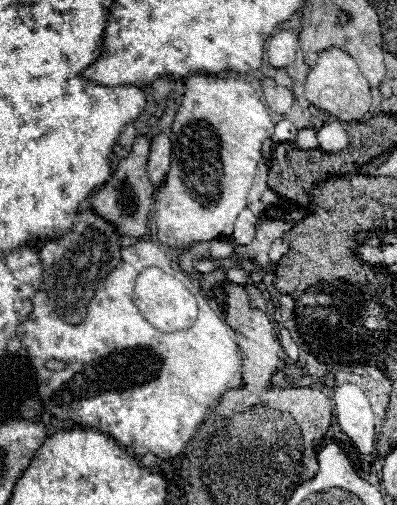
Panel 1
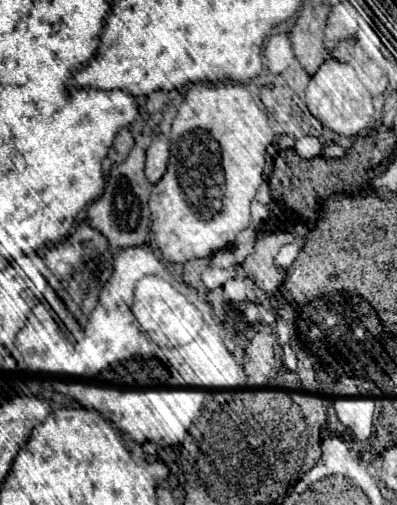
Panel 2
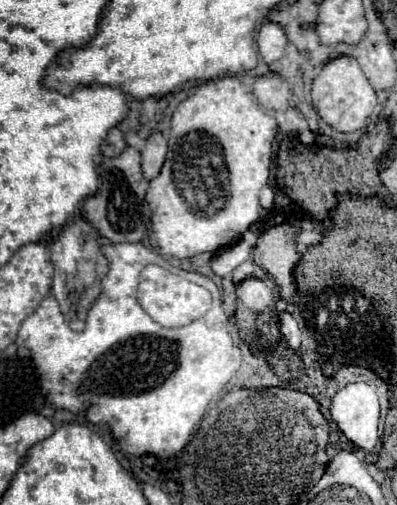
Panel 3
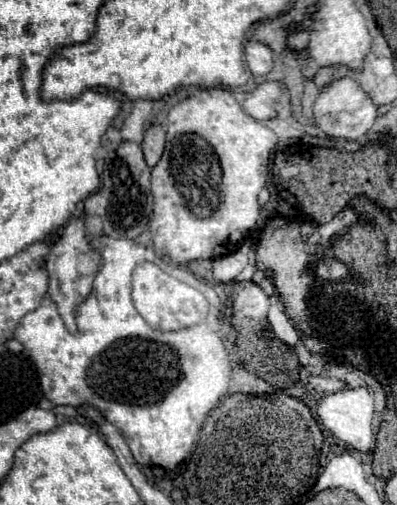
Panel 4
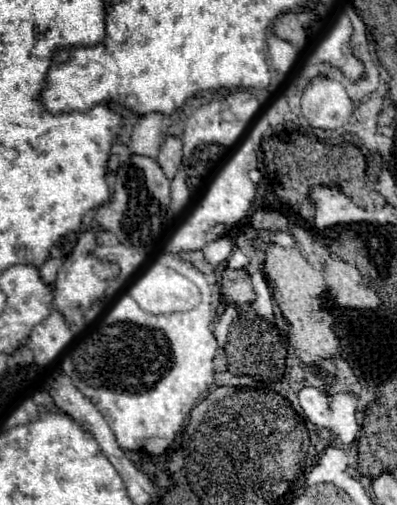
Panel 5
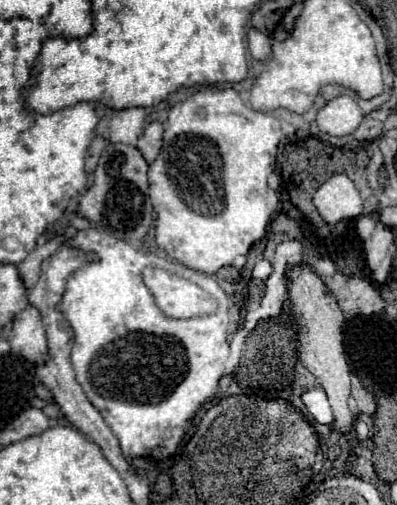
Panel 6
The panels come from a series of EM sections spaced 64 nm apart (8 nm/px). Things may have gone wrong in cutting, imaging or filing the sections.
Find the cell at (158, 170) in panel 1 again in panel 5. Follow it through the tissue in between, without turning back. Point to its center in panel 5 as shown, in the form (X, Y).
(170, 156)

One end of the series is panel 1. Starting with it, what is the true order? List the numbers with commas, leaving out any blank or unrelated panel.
1, 2, 3, 4, 5, 6

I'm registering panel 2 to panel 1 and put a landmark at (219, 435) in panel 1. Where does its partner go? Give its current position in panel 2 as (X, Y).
(219, 423)

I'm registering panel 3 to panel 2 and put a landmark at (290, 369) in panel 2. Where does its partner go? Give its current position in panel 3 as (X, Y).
(293, 352)

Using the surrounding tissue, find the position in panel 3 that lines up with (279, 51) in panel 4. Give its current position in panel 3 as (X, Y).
(286, 32)

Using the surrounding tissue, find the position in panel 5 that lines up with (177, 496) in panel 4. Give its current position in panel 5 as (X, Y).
(165, 482)

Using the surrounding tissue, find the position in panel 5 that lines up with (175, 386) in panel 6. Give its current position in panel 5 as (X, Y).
(164, 378)

